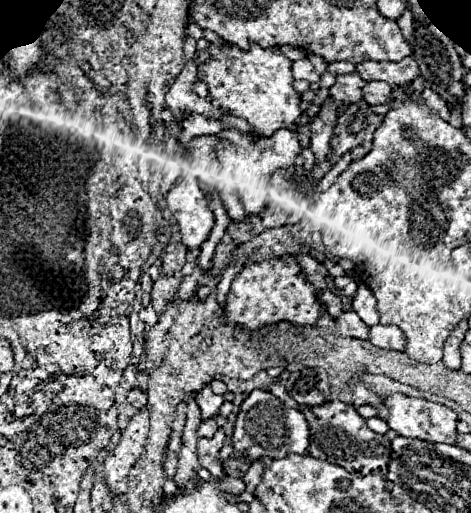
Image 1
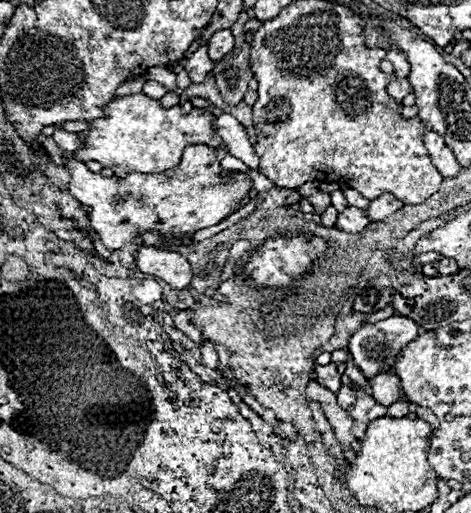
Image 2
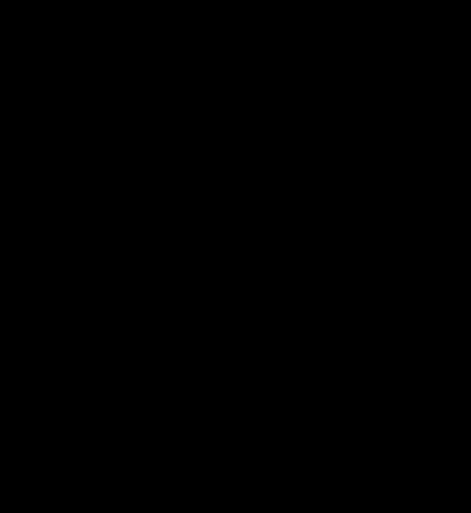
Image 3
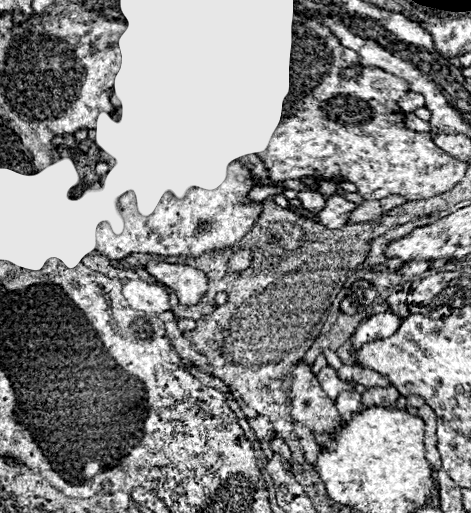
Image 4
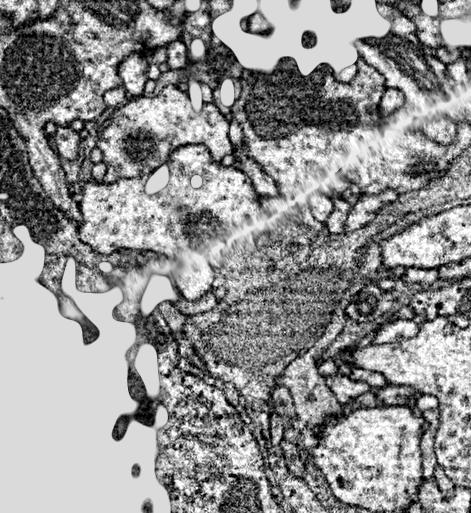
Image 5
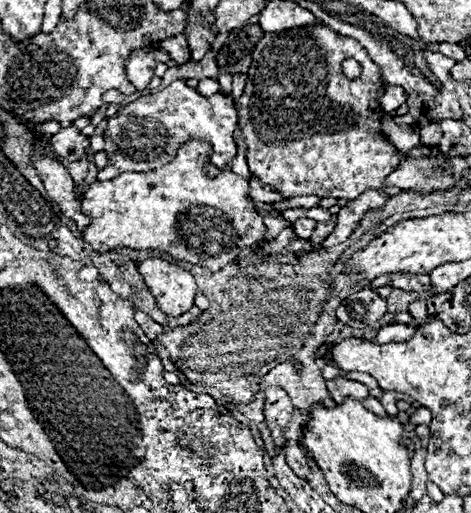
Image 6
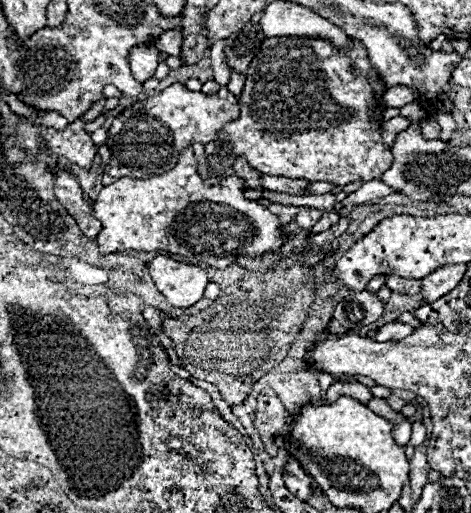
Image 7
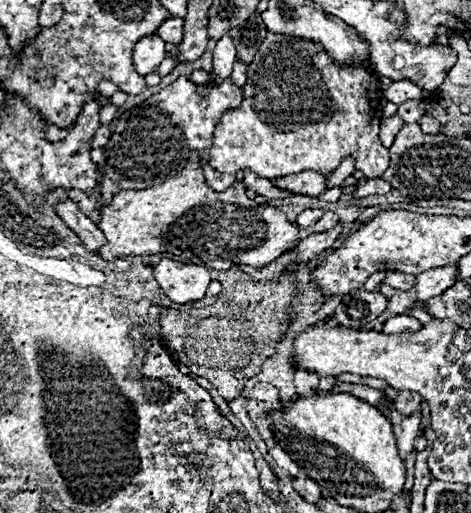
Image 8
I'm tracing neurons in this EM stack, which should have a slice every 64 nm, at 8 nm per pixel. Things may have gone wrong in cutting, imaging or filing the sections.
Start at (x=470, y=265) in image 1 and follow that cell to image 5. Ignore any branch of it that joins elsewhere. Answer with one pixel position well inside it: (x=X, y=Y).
(x=393, y=99)

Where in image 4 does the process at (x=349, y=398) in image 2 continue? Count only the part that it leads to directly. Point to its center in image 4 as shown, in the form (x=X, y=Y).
(x=349, y=403)

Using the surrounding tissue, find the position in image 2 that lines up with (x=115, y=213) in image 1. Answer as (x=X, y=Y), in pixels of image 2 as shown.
(x=115, y=316)

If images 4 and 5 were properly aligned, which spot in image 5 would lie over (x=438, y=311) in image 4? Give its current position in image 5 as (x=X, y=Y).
(x=462, y=317)

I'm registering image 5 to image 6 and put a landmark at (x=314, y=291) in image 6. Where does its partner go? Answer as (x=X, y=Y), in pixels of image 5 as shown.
(x=324, y=283)

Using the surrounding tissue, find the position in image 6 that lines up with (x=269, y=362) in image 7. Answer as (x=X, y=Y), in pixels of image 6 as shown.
(x=269, y=360)

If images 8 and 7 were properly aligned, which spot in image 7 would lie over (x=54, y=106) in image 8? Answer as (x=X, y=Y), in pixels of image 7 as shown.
(x=59, y=99)

